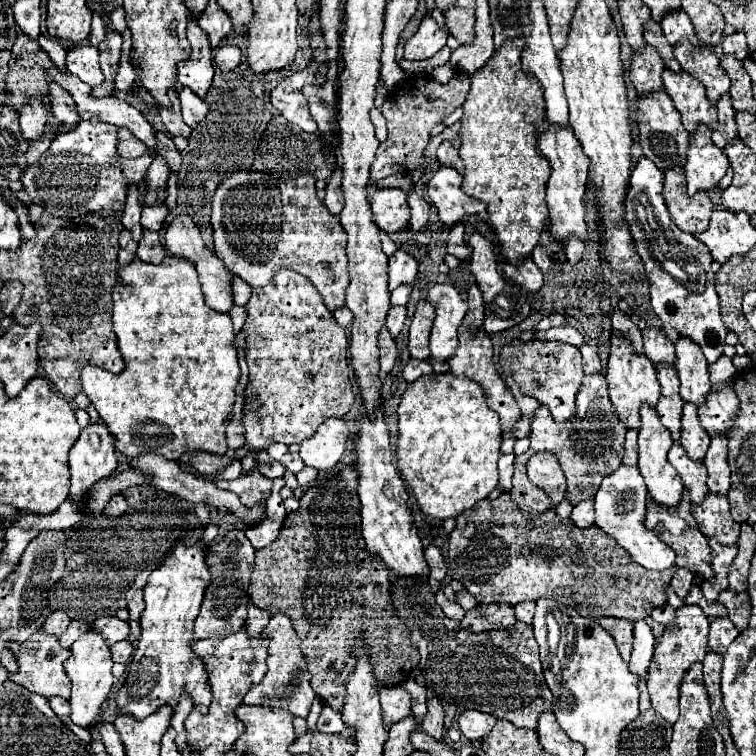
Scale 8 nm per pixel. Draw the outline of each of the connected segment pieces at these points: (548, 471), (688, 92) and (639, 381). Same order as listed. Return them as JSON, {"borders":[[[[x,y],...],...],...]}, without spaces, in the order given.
{"borders":[[[[535,453],[527,462],[527,476],[553,501],[554,507],[564,499],[566,478],[555,454]]],[[[669,68],[663,70],[661,78],[665,92],[671,96],[675,108],[681,112],[687,132],[695,132],[697,124],[707,124],[709,128],[715,128],[717,106],[707,100],[707,92],[697,78],[693,78],[689,72],[677,74]]],[[[611,332],[611,352],[609,352],[609,364],[607,364],[605,378],[609,384],[609,398],[615,406],[615,412],[619,414],[619,418],[625,422],[627,428],[637,428],[641,404],[647,402],[655,406],[661,396],[661,388],[657,382],[657,370],[653,362],[645,354],[635,352],[631,342],[623,334]]]]}

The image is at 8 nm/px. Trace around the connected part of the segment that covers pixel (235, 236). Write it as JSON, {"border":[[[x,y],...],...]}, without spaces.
{"border":[[[233,172],[219,182],[213,194],[211,226],[215,236],[215,256],[221,258],[225,266],[249,286],[267,286],[277,270],[291,268],[311,278],[311,282],[323,296],[329,312],[345,306],[345,290],[349,284],[345,258],[347,236],[339,224],[339,218],[329,214],[325,204],[317,198],[315,178],[311,174],[291,180],[275,180],[275,176],[261,176],[259,172]]]}

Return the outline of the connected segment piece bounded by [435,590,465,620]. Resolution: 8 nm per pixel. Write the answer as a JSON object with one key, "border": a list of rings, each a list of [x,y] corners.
{"border":[[[437,590],[437,594],[435,594],[435,600],[437,600],[437,604],[441,606],[441,610],[445,612],[445,616],[449,616],[449,618],[453,618],[453,620],[463,620],[463,614],[465,614],[465,610],[457,604],[457,602],[453,602],[453,600],[447,600],[445,598],[445,594],[441,592],[441,590]]]}

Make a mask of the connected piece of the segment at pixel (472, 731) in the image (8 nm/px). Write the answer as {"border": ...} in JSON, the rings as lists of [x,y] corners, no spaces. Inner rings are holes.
{"border":[[[465,710],[459,716],[459,730],[469,740],[481,740],[483,736],[487,736],[487,732],[491,732],[495,722],[497,722],[495,716],[489,716],[477,710]]]}

